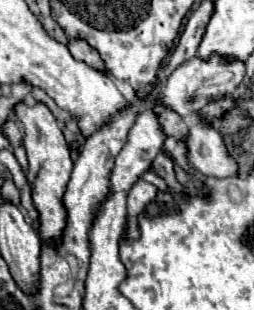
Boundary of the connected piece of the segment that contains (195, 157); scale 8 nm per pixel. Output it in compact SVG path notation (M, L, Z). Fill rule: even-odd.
M196 124L188 130L184 138L186 156L190 158L192 168L202 176L236 176L238 166L228 156L228 150L222 142L222 136L208 124Z

